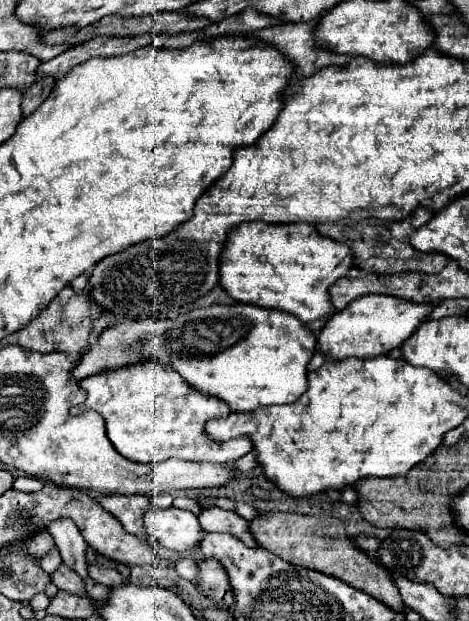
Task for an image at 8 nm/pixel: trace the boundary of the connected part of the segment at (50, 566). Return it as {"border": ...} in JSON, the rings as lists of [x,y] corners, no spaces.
{"border":[[[55,551],[55,553],[49,553],[47,557],[43,557],[43,569],[49,573],[49,575],[53,575],[55,571],[57,571],[57,567],[61,565],[61,557],[59,557],[59,553]]]}

